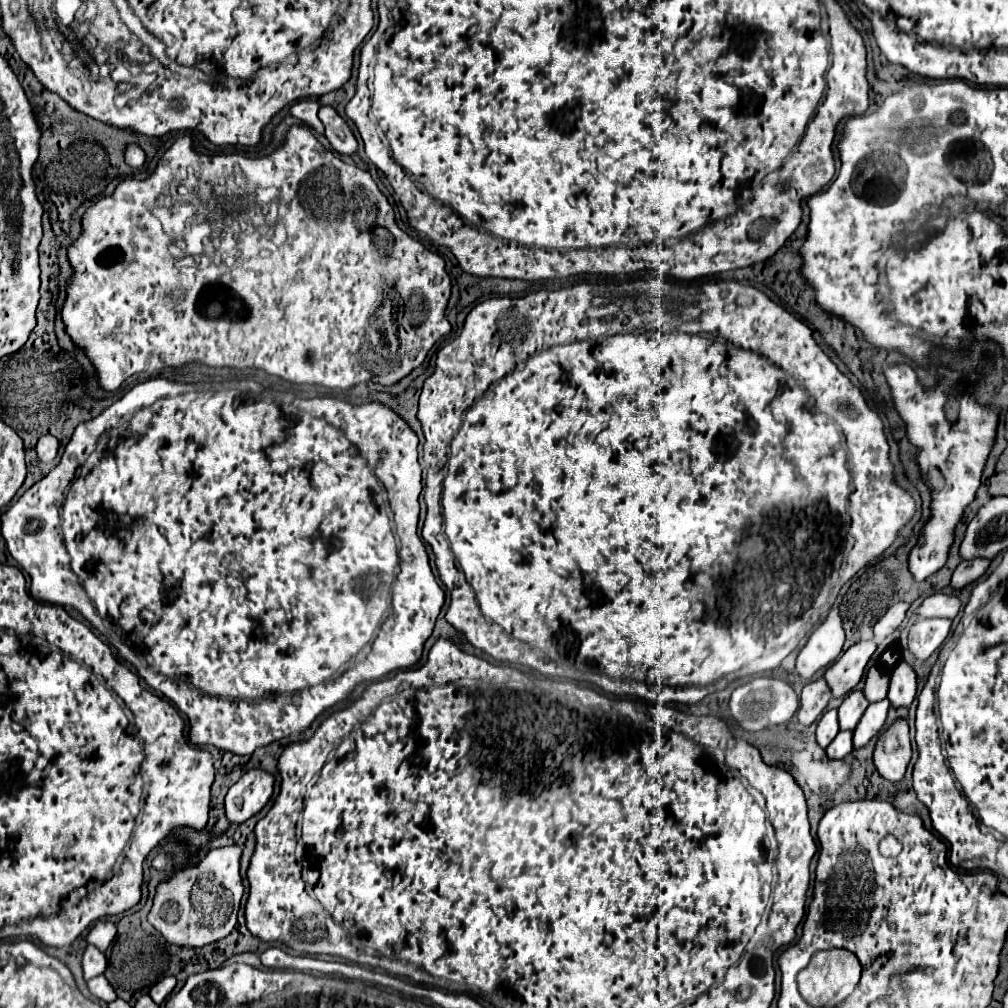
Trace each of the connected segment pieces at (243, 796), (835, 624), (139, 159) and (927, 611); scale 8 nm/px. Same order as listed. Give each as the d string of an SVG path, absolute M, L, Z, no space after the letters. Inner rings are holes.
M249 770L233 784L225 796L225 816L231 824L241 824L259 814L273 794L275 778L265 770Z
M831 610L825 622L813 630L807 644L801 648L797 656L797 674L805 680L811 680L817 670L837 660L843 650L843 642L845 632L841 626L841 616L837 610Z
M131 144L131 146L127 148L127 152L125 152L125 162L127 162L131 168L141 168L141 166L145 164L145 152L143 152L139 146Z
M937 592L929 598L923 600L923 604L917 608L917 616L921 620L927 620L927 618L949 618L953 620L959 612L959 598L957 596L947 596L943 592Z

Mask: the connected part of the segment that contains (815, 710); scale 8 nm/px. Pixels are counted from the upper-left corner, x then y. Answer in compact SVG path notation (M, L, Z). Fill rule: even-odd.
M823 678L809 682L801 692L801 704L797 710L799 722L803 726L811 726L821 716L821 712L825 710L829 698L831 698L831 692L829 692Z

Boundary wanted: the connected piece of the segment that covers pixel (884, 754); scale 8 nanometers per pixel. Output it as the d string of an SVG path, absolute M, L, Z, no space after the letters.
M897 720L877 740L873 752L875 768L889 782L899 782L911 760L911 740L907 720Z

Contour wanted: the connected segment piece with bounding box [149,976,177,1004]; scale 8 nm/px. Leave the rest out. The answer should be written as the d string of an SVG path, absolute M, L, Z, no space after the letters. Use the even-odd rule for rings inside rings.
M165 976L163 980L159 980L159 984L155 984L153 988L151 988L151 992L149 992L149 996L153 998L153 1002L155 1004L161 1004L169 994L171 994L171 990L175 988L175 976Z

